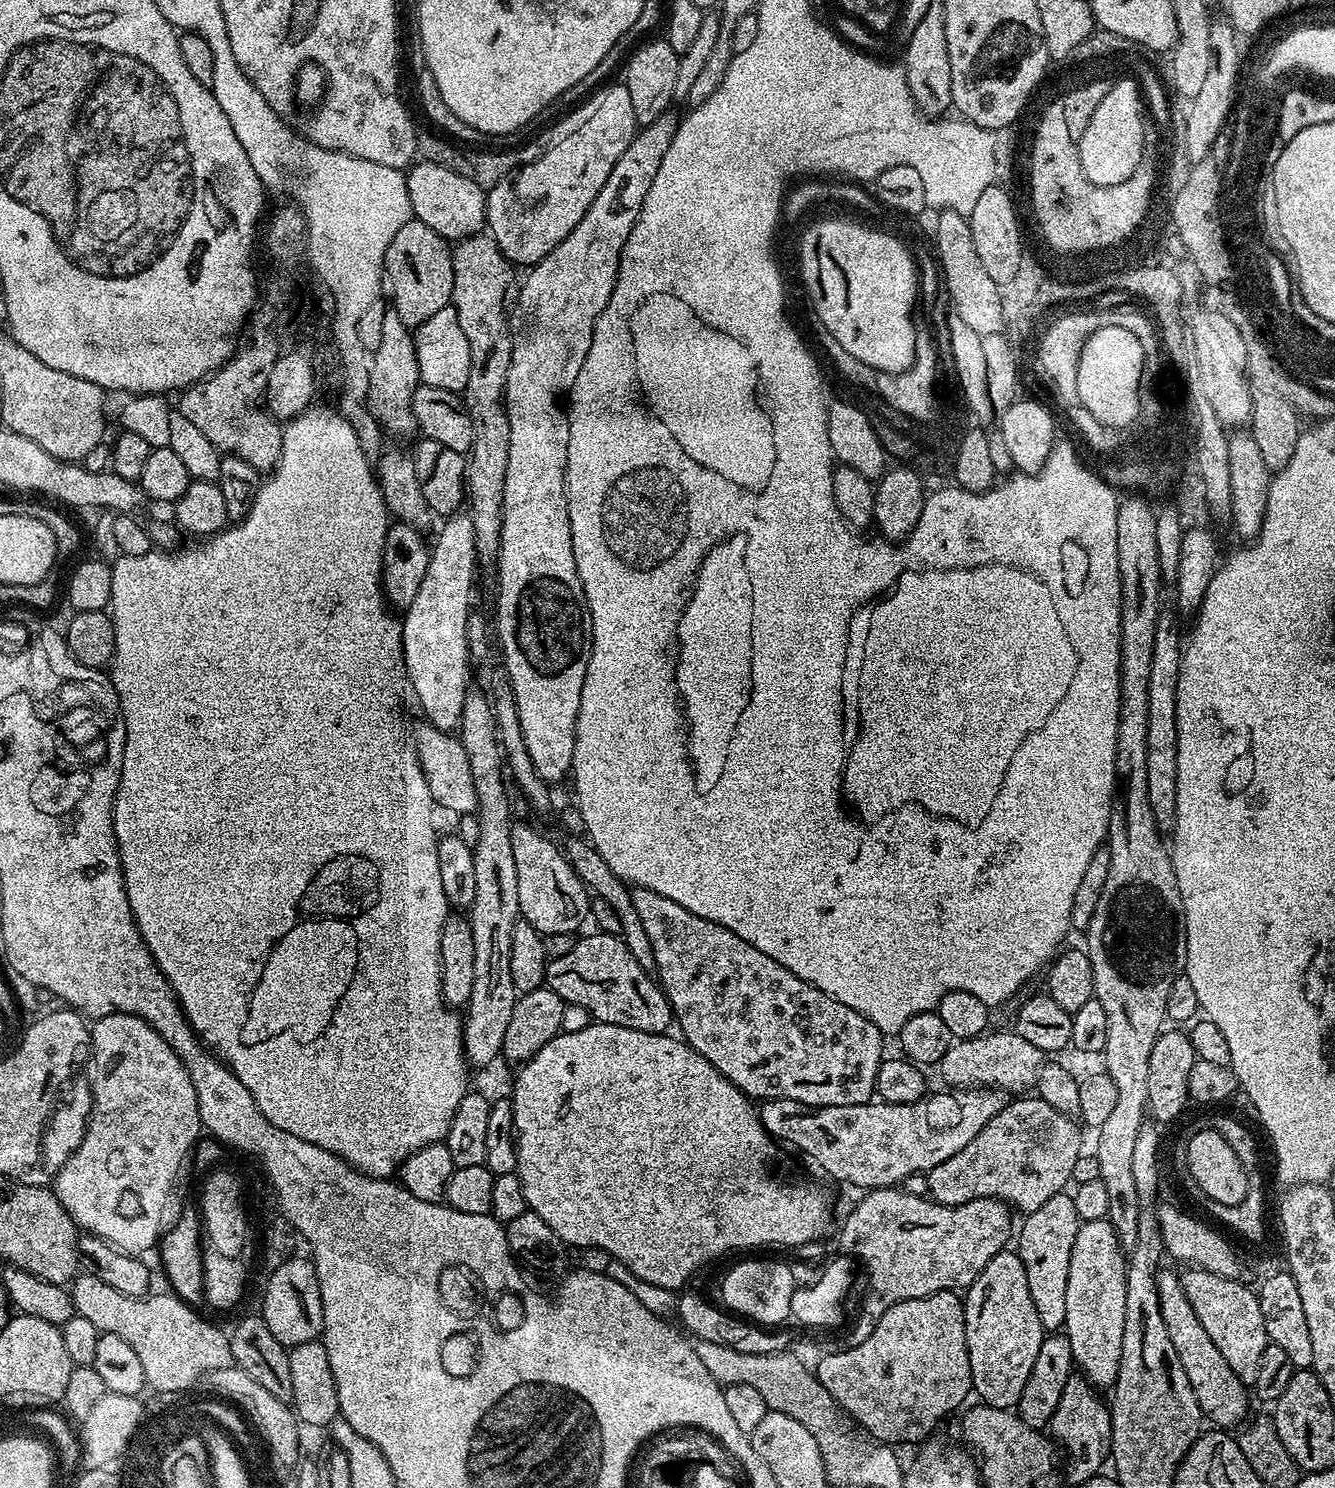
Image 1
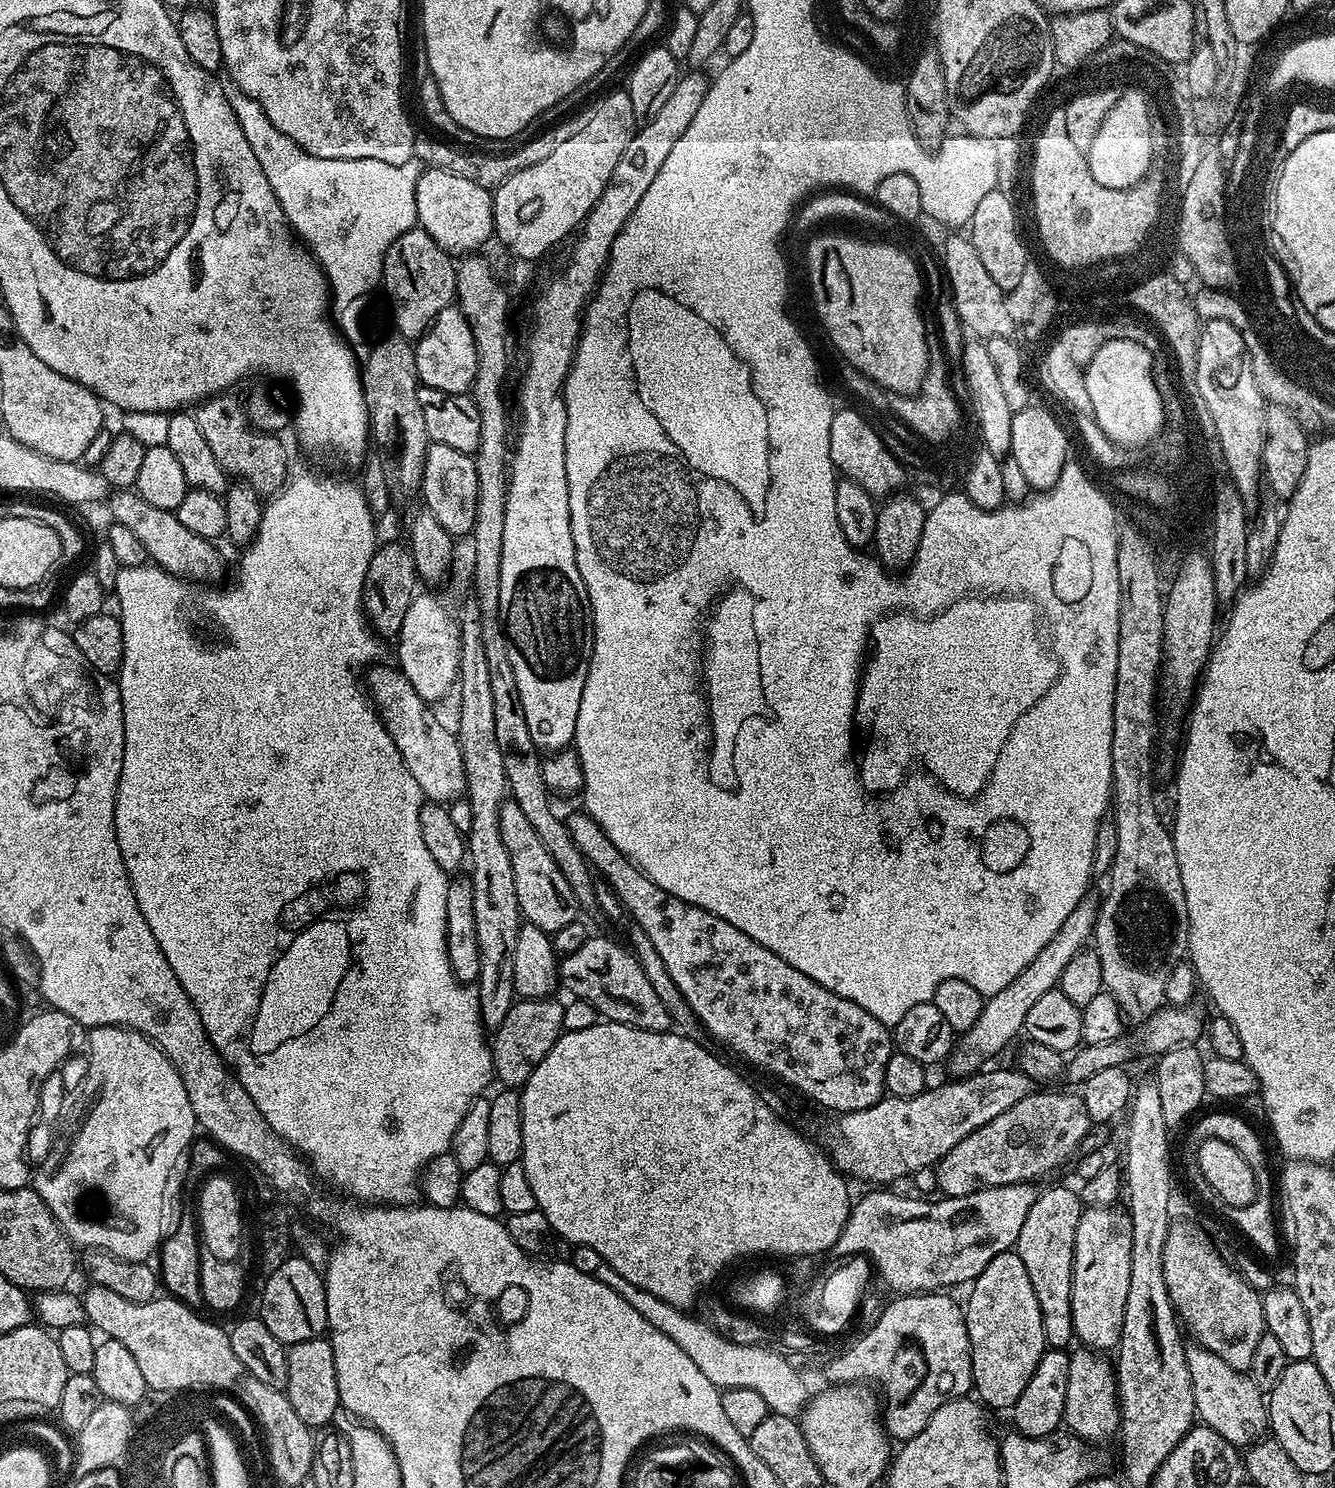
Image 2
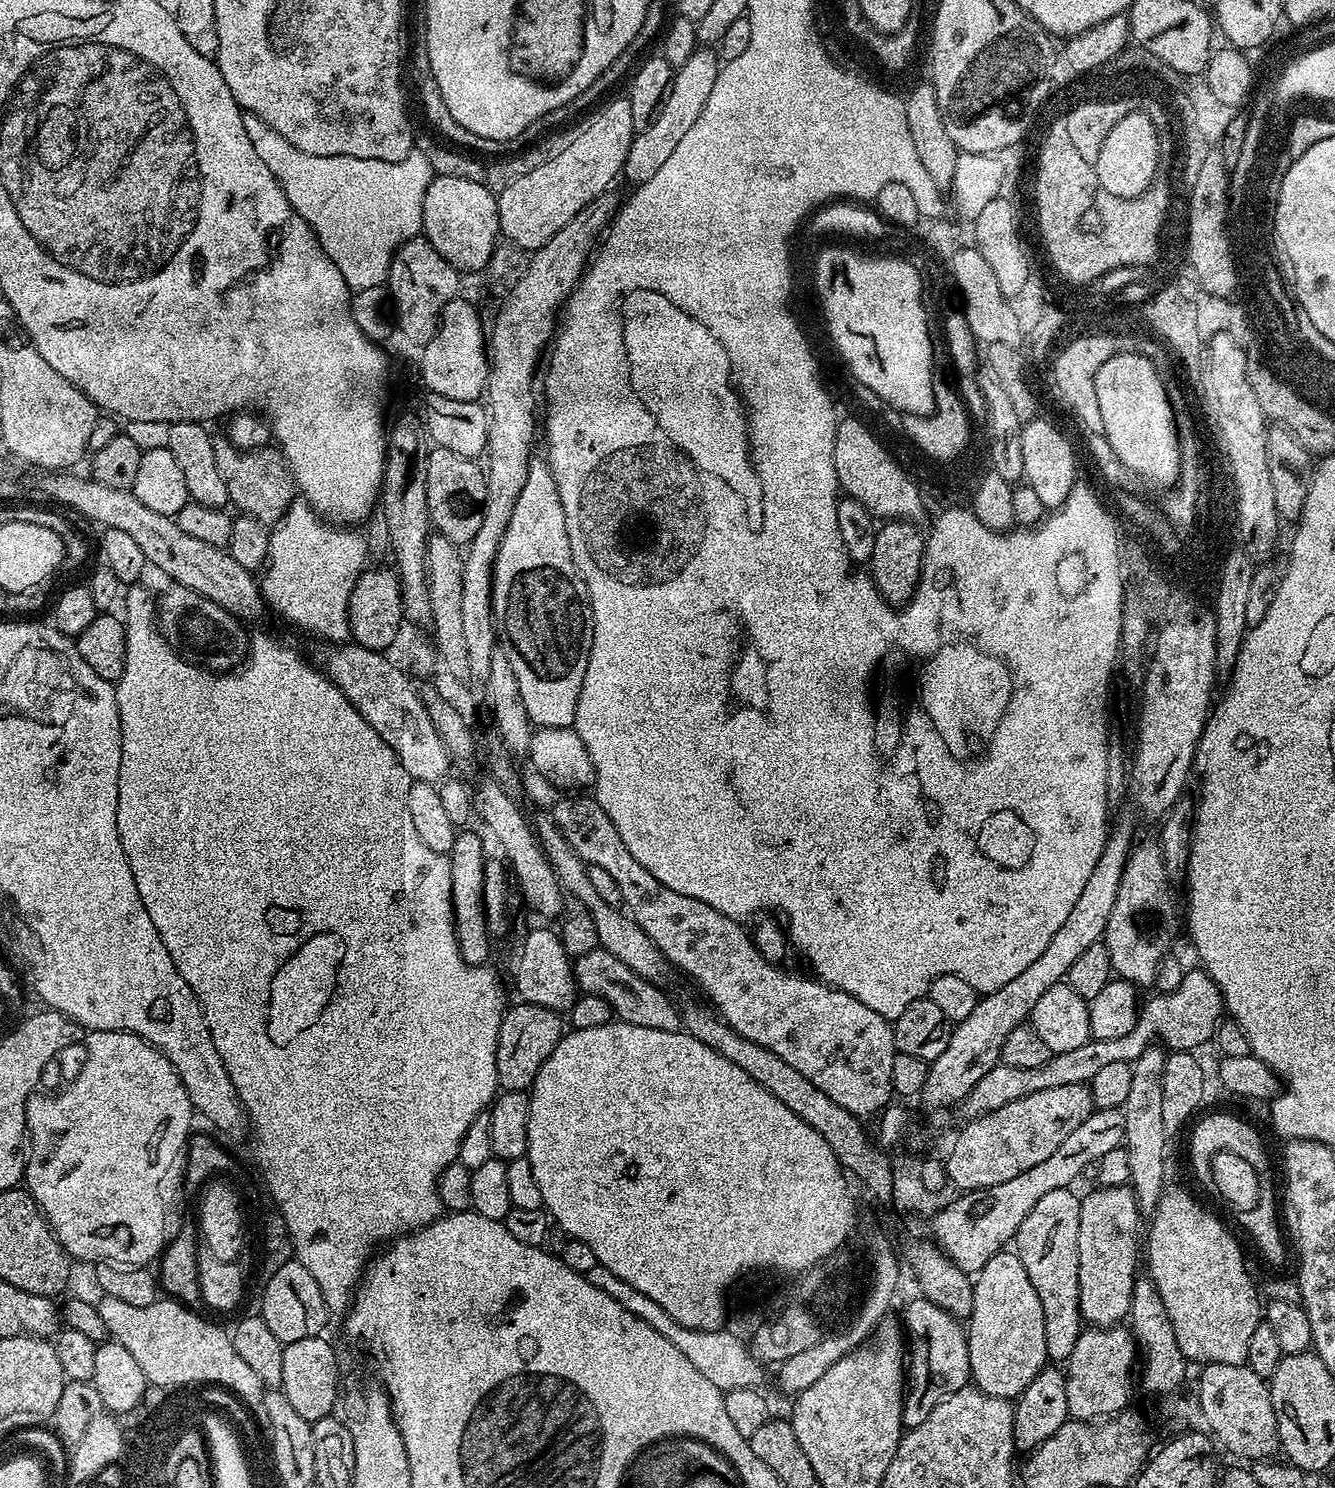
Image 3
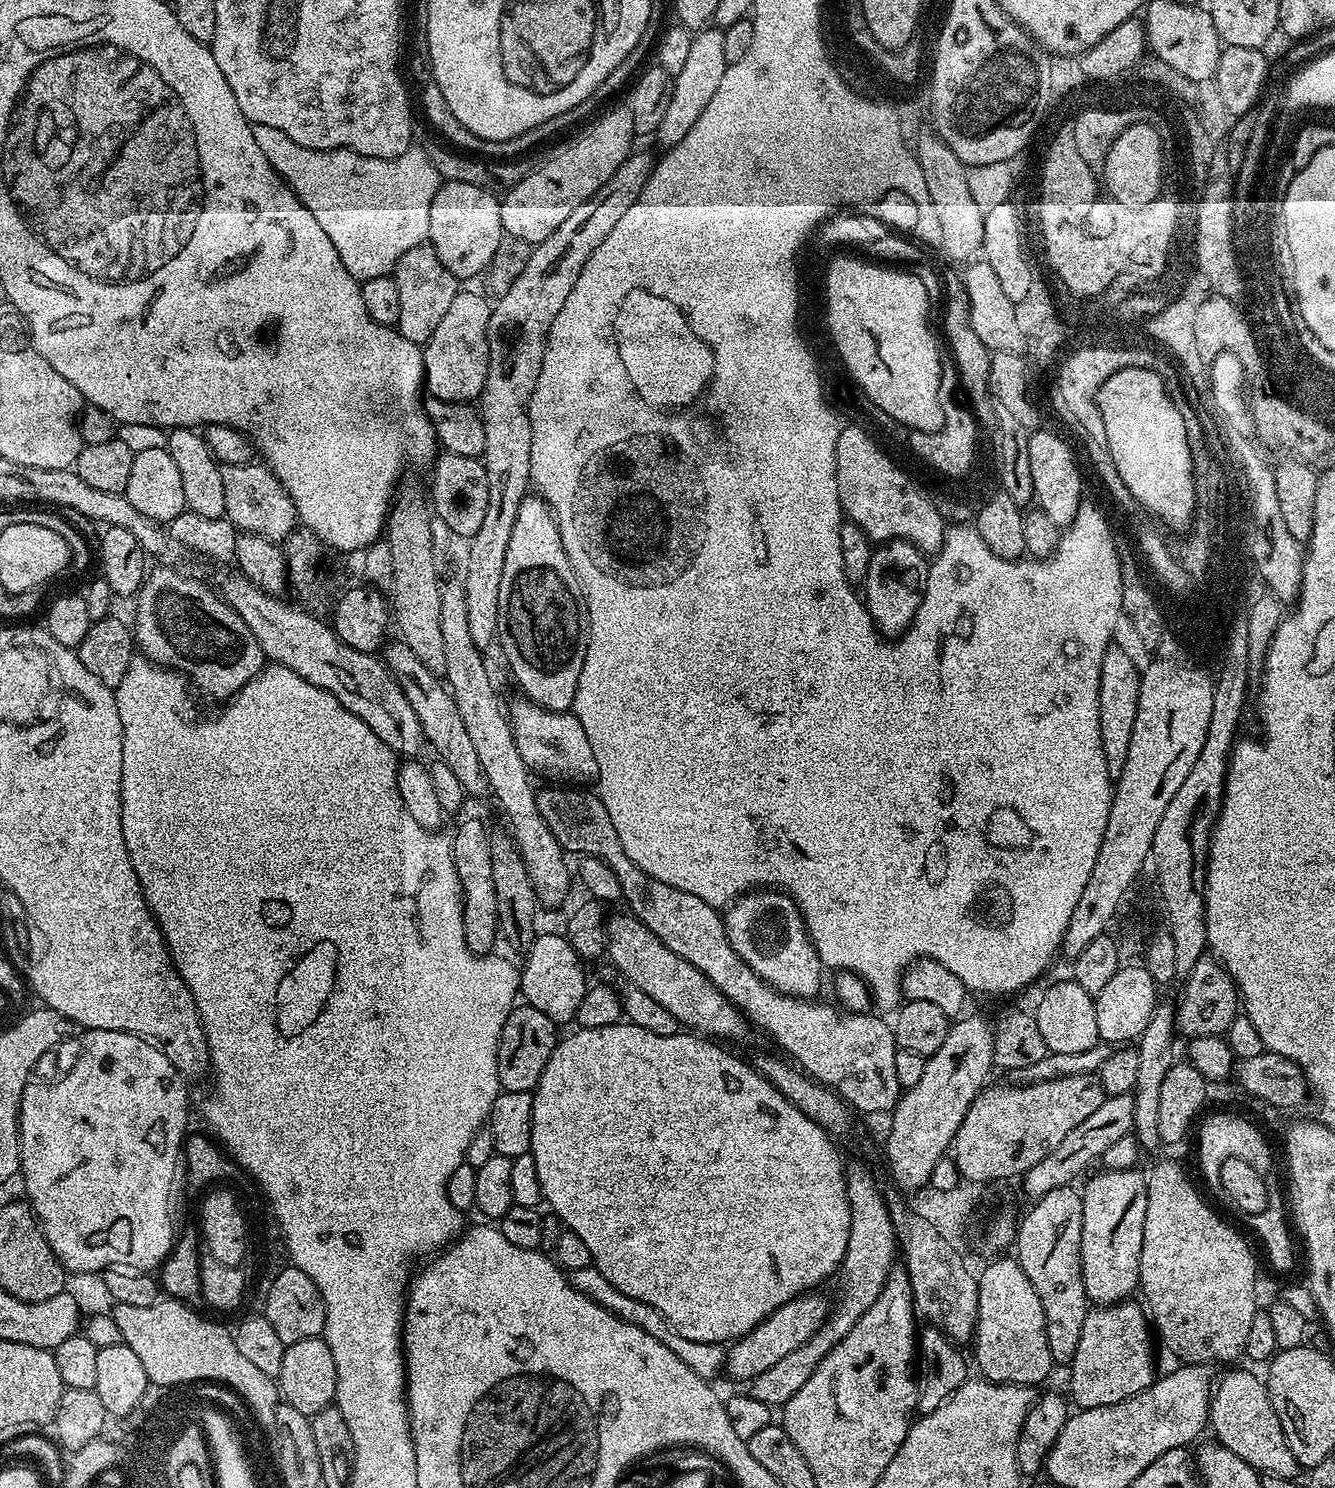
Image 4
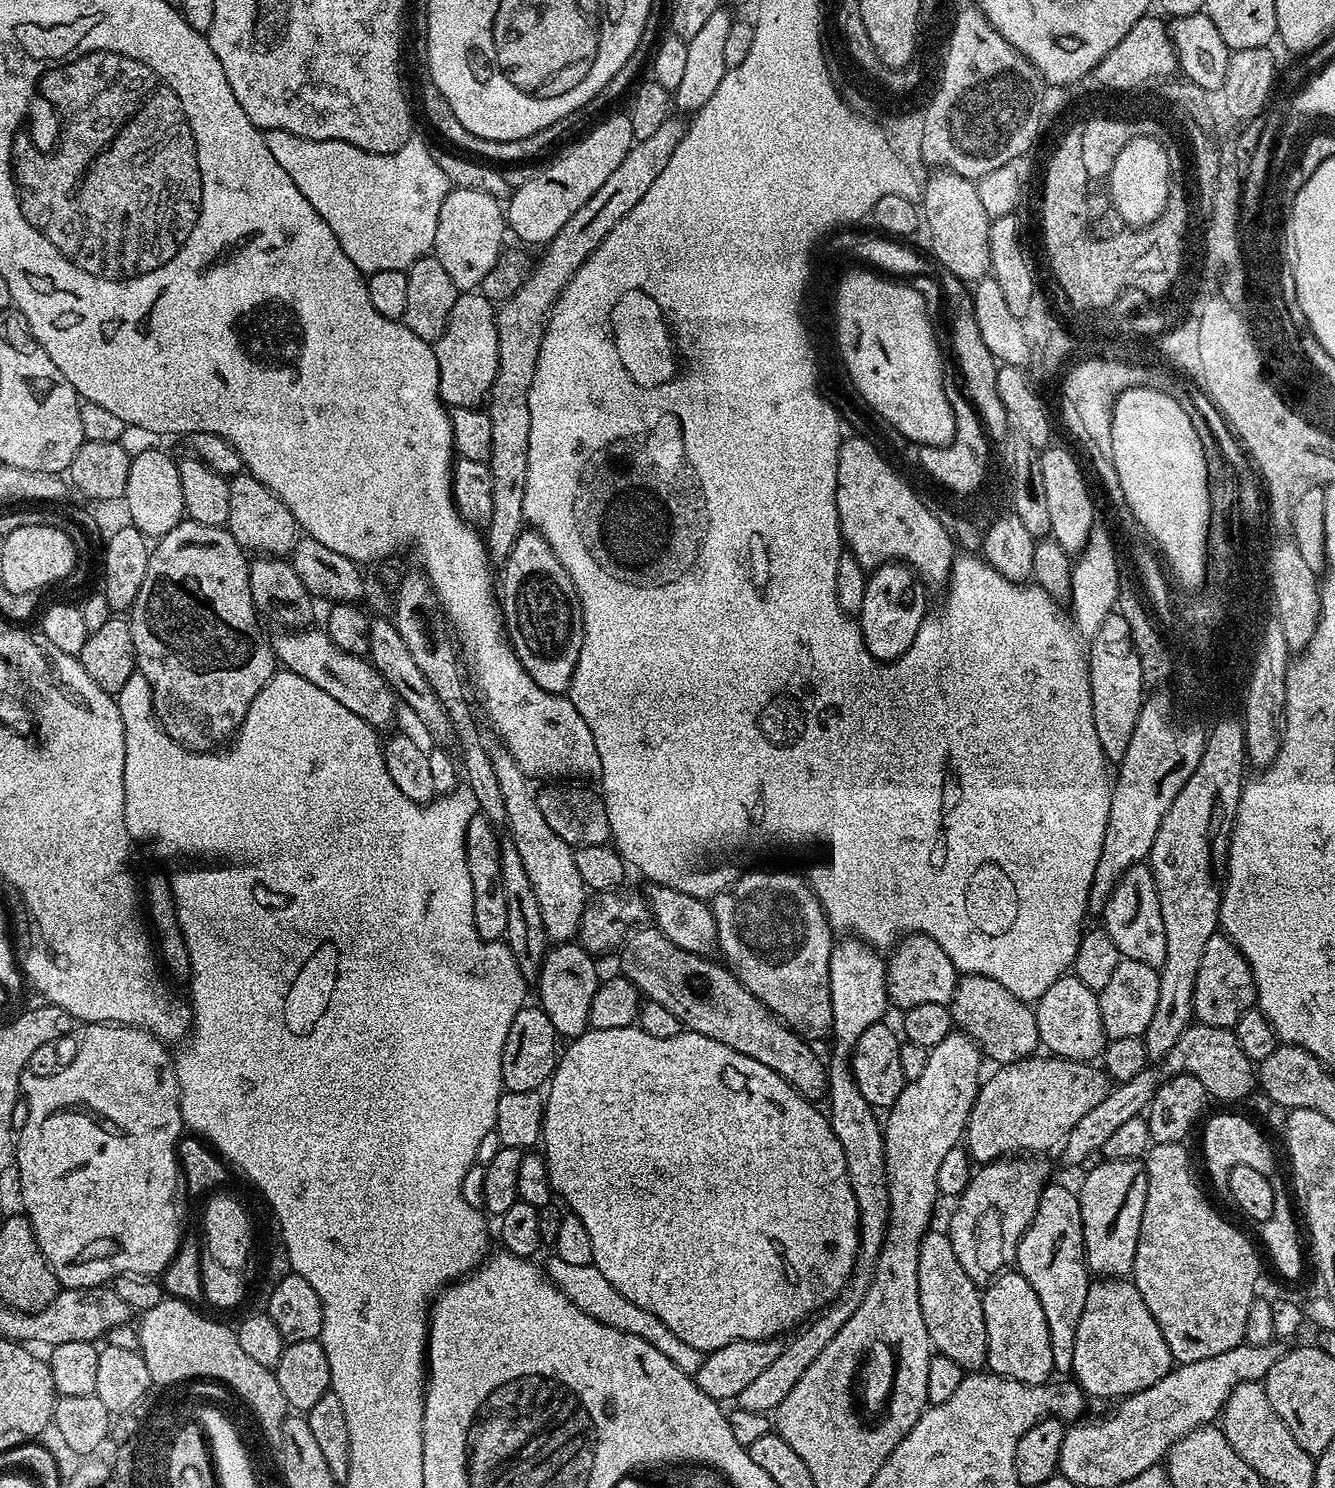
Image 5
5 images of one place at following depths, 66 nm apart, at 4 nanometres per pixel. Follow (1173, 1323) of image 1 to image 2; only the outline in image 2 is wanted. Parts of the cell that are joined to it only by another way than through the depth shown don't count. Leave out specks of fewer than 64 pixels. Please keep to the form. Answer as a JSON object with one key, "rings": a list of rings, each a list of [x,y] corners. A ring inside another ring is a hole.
{"rings":[[[1189,1343],[1184,1349],[1186,1366],[1190,1370],[1190,1382],[1194,1390],[1194,1406],[1199,1423],[1214,1430],[1233,1444],[1237,1450],[1247,1449],[1269,1431],[1268,1406],[1265,1393],[1258,1390],[1248,1372],[1239,1372],[1222,1362],[1218,1354],[1206,1350],[1201,1344]]]}

